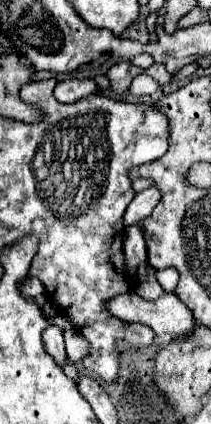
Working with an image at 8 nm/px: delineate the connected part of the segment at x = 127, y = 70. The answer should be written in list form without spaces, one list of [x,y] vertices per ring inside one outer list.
[[[123,60],[123,62],[115,64],[115,66],[111,66],[109,72],[107,72],[107,76],[109,76],[111,84],[113,84],[113,92],[115,94],[125,94],[129,84],[131,84],[131,80],[135,76],[139,76],[139,74],[143,74],[143,68],[133,66],[129,60]]]

